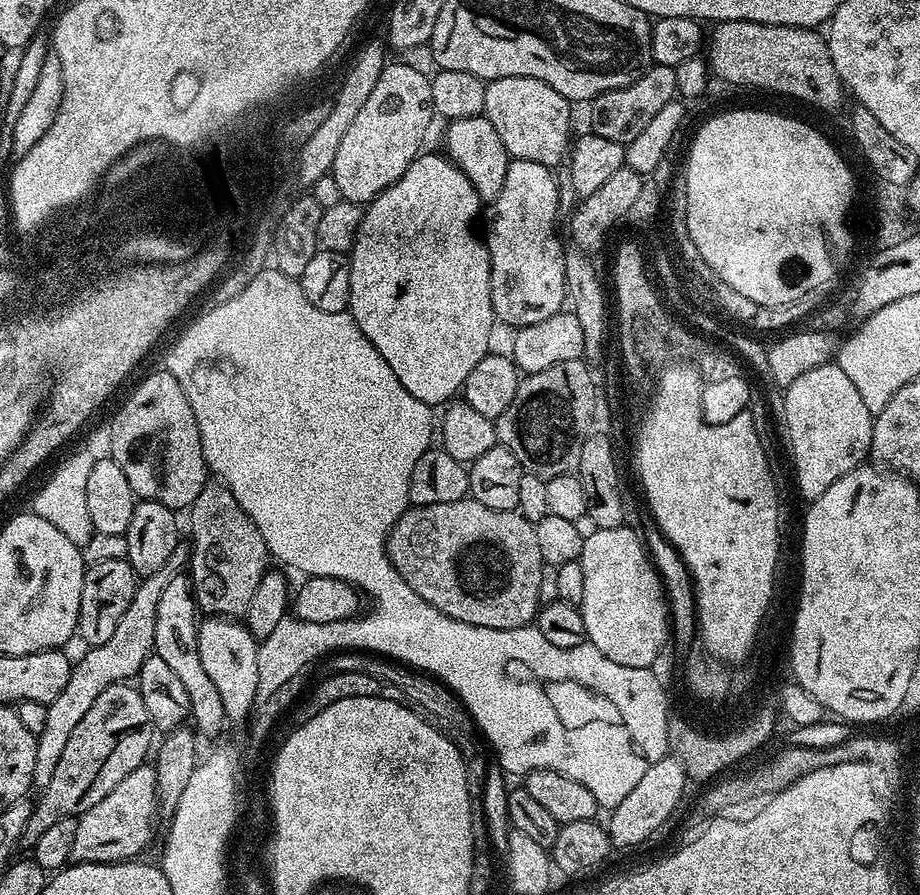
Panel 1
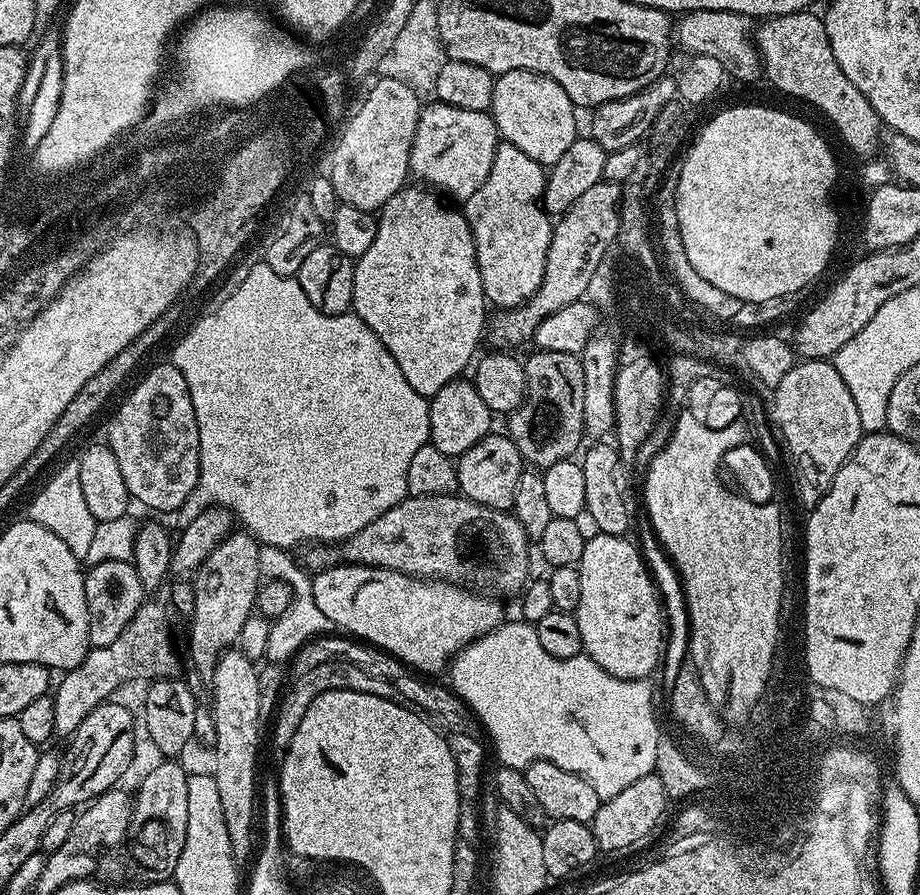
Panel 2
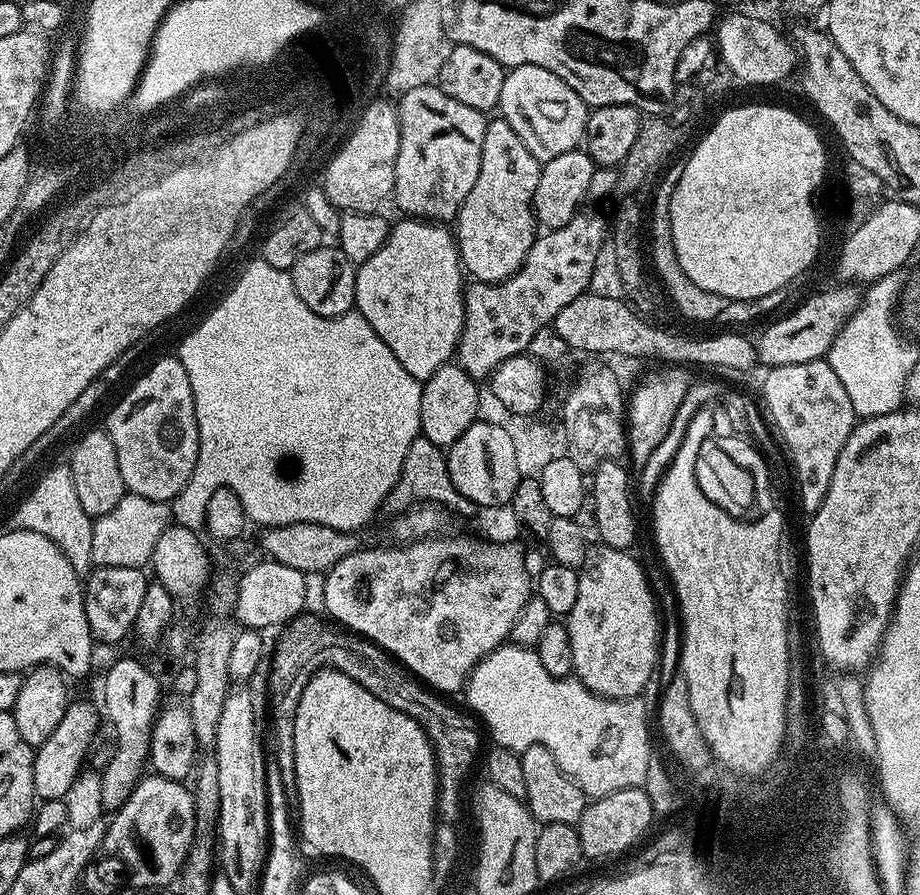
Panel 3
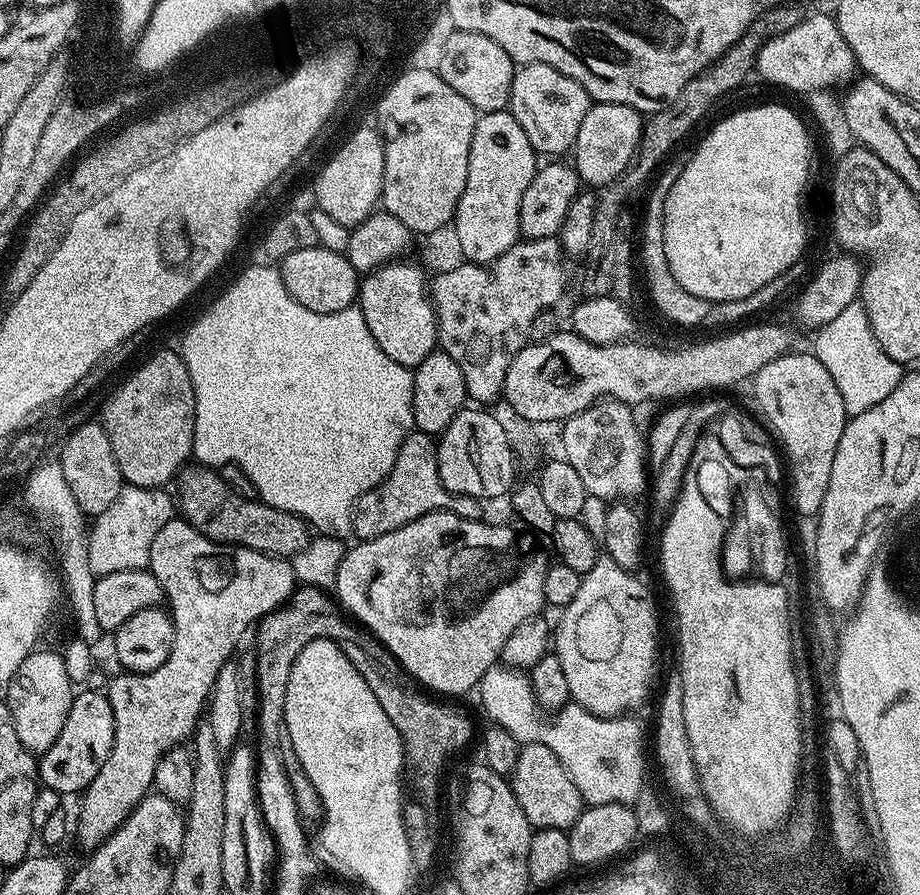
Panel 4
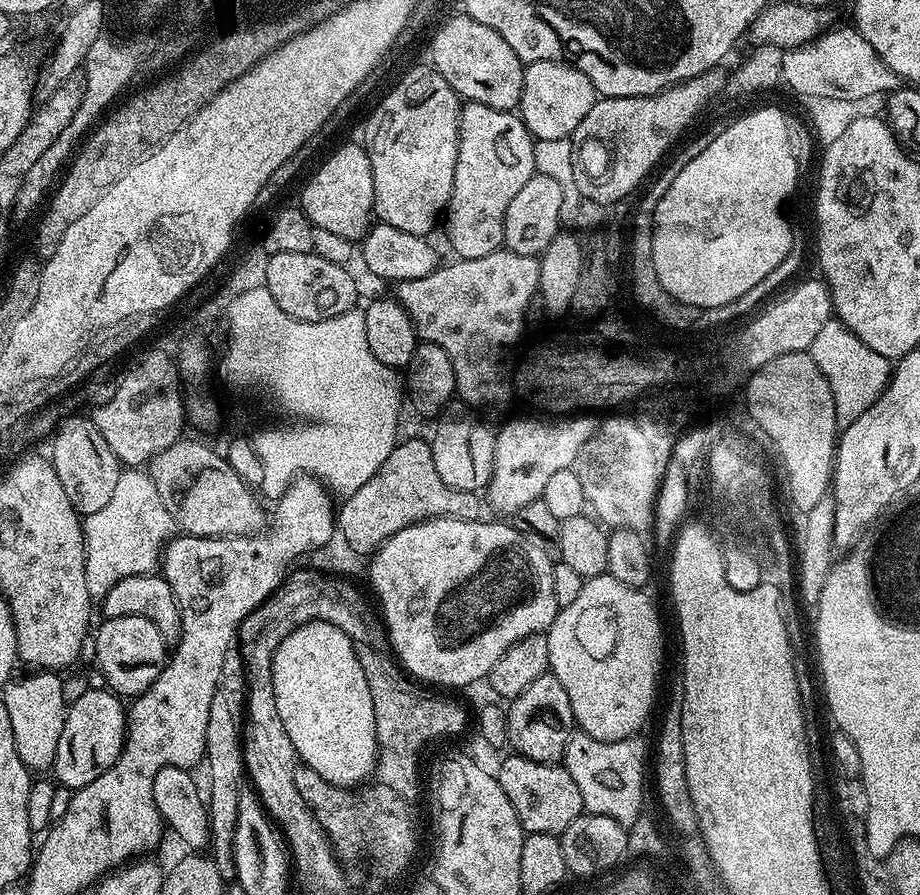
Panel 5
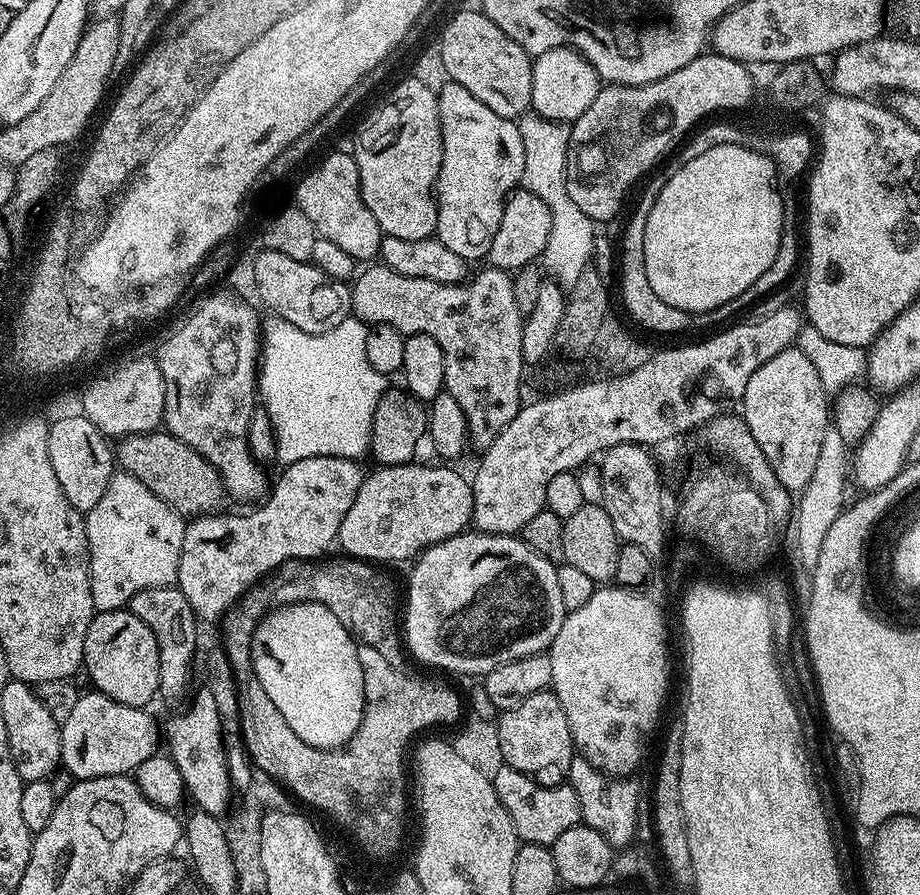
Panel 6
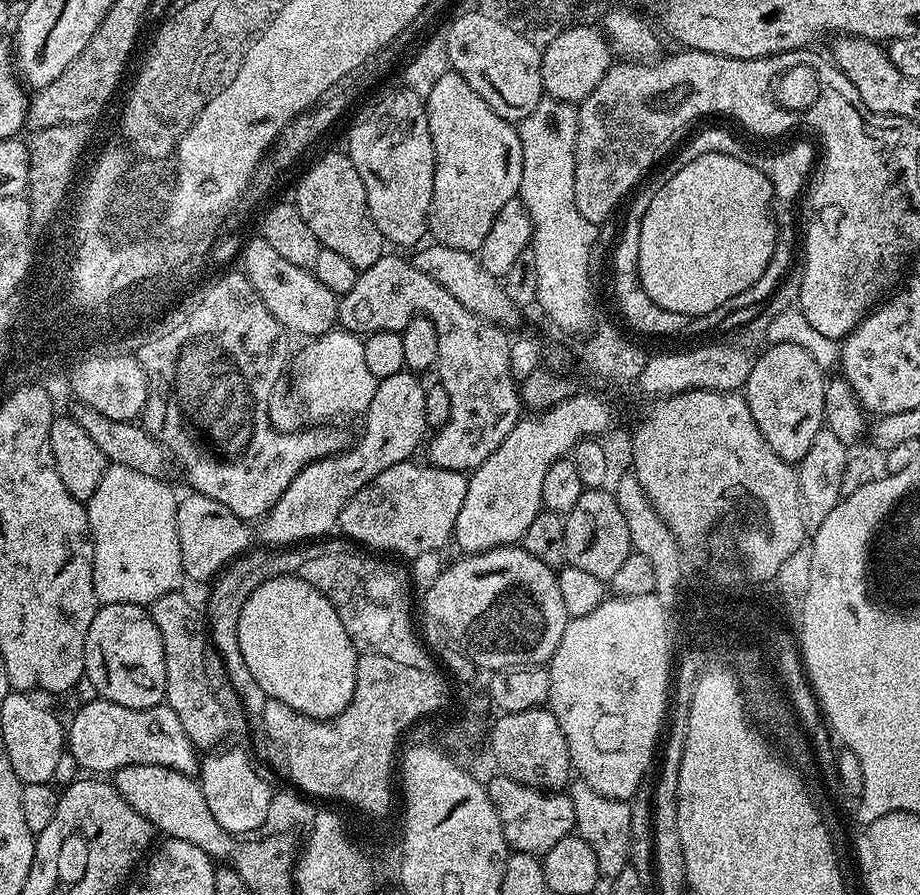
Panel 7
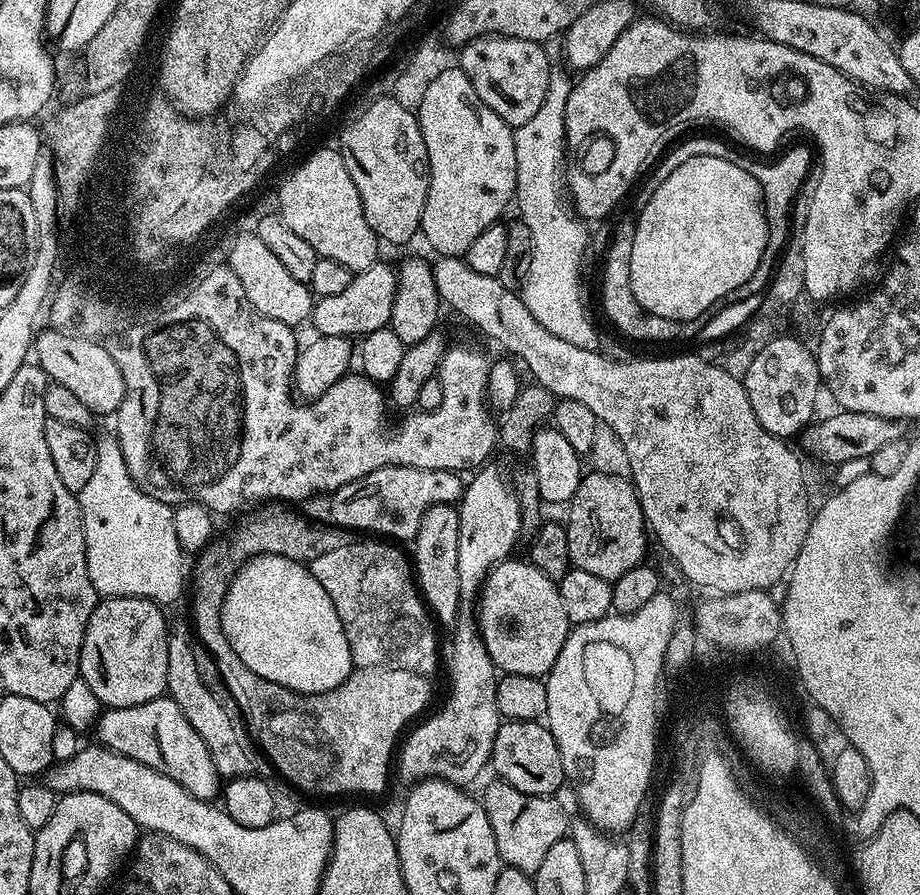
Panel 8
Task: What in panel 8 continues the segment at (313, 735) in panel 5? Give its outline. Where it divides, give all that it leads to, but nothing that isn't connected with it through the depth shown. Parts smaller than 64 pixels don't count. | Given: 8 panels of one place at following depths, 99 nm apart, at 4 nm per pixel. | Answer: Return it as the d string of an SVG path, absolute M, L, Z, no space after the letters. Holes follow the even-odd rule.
M264 554L245 560L228 582L221 608L221 626L230 647L242 662L263 681L277 683L302 695L318 695L334 690L352 675L354 665L346 630L330 594L314 578L311 567L285 556Z

